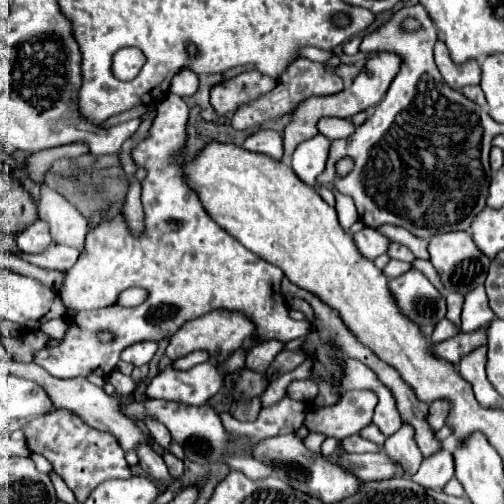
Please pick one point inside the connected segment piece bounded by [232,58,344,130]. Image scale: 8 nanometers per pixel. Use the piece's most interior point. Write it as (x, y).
(303, 79)

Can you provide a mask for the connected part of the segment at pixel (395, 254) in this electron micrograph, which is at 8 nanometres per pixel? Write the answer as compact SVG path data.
M398 242L392 244L392 248L388 250L388 254L390 254L392 258L396 258L396 260L404 260L404 262L408 262L408 264L412 264L412 262L416 260L416 256L414 256L406 246L402 246L402 244L398 244Z

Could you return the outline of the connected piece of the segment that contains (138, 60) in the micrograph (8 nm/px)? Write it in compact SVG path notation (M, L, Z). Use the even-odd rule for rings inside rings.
M128 46L128 48L122 48L114 54L114 64L112 64L112 72L118 80L130 80L132 78L132 72L138 72L138 68L142 68L146 62L144 54L134 48L134 46Z

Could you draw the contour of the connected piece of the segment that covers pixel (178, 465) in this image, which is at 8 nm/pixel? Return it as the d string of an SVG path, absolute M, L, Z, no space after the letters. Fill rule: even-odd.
M164 454L164 462L166 462L166 466L168 466L168 470L170 470L170 474L180 482L180 488L184 488L184 482L182 482L182 474L184 474L184 464L182 464L182 460L178 460L174 454Z

